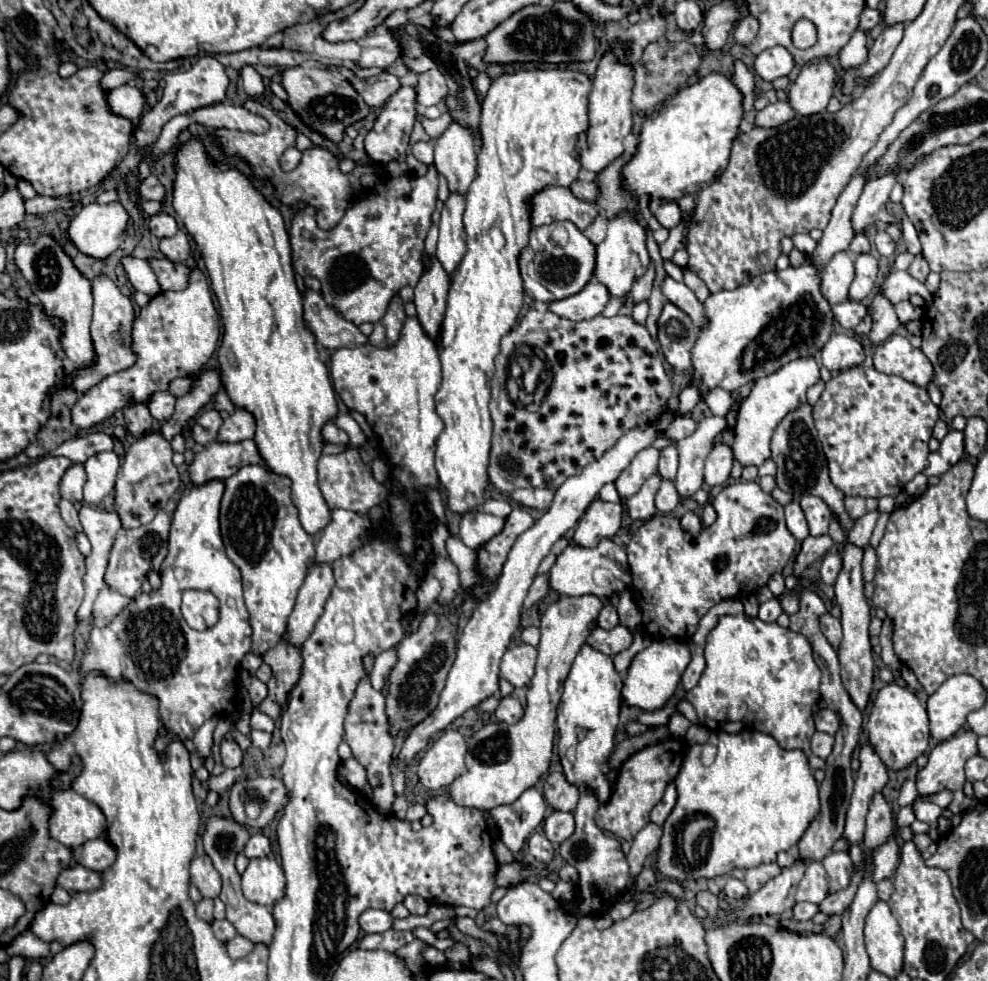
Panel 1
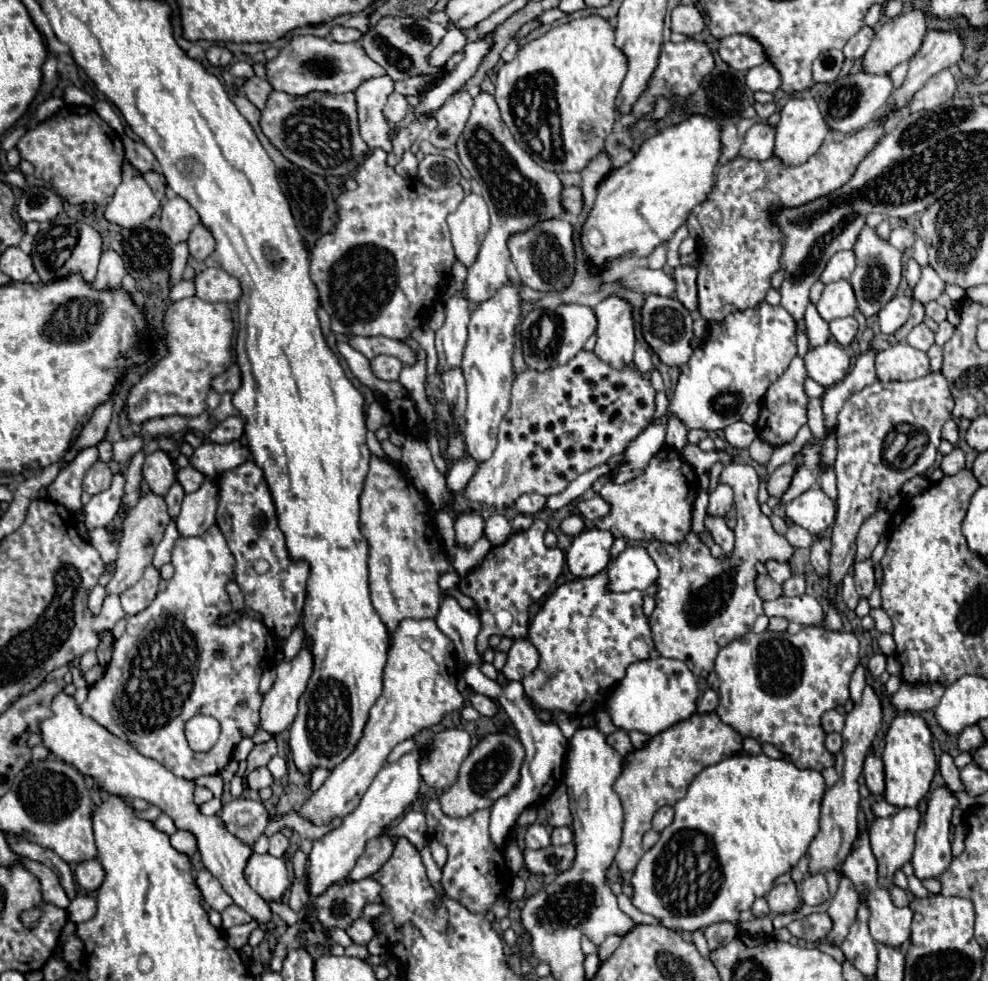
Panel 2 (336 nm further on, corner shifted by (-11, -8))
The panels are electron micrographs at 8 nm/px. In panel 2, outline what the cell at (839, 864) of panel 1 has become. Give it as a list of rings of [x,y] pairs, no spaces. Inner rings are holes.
[[[843,876],[837,888],[837,894],[833,896],[829,910],[827,910],[827,914],[833,920],[833,930],[829,932],[829,938],[823,940],[823,944],[839,946],[843,942],[843,938],[849,932],[849,926],[855,920],[857,906],[859,906],[859,894],[855,890],[855,884],[847,876]]]

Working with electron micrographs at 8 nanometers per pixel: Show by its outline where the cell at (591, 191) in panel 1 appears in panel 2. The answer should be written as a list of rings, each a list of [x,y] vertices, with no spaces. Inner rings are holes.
[[[567,186],[563,188],[563,208],[569,214],[579,216],[583,210],[583,192],[579,186]]]

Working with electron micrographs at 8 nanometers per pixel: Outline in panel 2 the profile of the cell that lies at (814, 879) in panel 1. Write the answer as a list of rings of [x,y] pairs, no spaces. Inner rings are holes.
[[[815,874],[815,876],[807,876],[803,880],[803,888],[801,888],[801,896],[803,902],[807,906],[819,906],[823,902],[827,902],[831,898],[829,888],[827,888],[827,880],[823,874]]]

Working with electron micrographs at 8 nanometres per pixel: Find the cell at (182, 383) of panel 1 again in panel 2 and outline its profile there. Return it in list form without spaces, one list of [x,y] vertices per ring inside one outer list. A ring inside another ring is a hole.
[[[233,364],[227,372],[223,372],[221,376],[215,376],[211,382],[213,392],[217,394],[225,394],[225,392],[235,392],[241,384],[241,376],[239,376],[239,368],[237,364]]]

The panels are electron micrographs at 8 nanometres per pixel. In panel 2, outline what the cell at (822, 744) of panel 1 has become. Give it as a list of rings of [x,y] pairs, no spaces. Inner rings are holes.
[[[835,732],[827,734],[825,748],[827,748],[831,754],[837,754],[837,752],[843,748],[843,738],[841,738],[841,734],[835,734]]]

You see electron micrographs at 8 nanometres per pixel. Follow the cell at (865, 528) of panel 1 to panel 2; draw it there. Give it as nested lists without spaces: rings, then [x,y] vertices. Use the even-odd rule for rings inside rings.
[[[861,560],[861,562],[855,562],[853,568],[855,568],[855,588],[857,588],[859,596],[869,598],[873,586],[875,586],[873,562],[871,560]]]

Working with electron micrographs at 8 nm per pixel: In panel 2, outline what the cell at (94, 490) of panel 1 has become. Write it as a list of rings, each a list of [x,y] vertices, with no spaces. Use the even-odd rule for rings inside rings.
[[[115,474],[111,486],[105,492],[91,496],[91,500],[83,506],[85,510],[85,526],[97,528],[107,526],[119,514],[121,498],[125,494],[125,478],[123,474]]]

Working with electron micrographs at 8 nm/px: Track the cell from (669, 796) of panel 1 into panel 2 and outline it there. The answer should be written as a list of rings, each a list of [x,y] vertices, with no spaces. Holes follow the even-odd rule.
[[[663,806],[663,808],[659,808],[657,814],[653,816],[653,830],[655,830],[655,832],[661,832],[663,828],[667,828],[667,826],[671,824],[673,816],[675,816],[675,812],[673,812],[671,806]]]

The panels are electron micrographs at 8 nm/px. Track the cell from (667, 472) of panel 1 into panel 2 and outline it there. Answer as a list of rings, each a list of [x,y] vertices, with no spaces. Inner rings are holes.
[[[675,418],[667,422],[667,446],[675,448],[677,452],[681,452],[687,446],[687,428]]]

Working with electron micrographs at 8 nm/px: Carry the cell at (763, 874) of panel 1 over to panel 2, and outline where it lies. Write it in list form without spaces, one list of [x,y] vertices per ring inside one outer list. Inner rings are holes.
[[[793,882],[789,884],[779,884],[773,886],[767,892],[767,902],[773,914],[785,914],[785,912],[795,912],[799,908],[799,896],[797,896],[797,888]]]

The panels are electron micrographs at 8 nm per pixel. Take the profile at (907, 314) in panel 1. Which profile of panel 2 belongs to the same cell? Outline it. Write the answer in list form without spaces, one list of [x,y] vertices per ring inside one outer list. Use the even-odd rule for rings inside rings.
[[[921,322],[921,324],[917,324],[917,326],[909,332],[907,342],[909,342],[913,348],[917,348],[917,350],[927,352],[927,350],[933,346],[933,332]]]

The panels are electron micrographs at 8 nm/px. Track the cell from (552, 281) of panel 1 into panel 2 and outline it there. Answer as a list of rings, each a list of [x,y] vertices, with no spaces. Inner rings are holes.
[[[545,220],[519,236],[511,236],[509,250],[521,282],[537,292],[561,292],[575,276],[573,226],[565,220]]]

